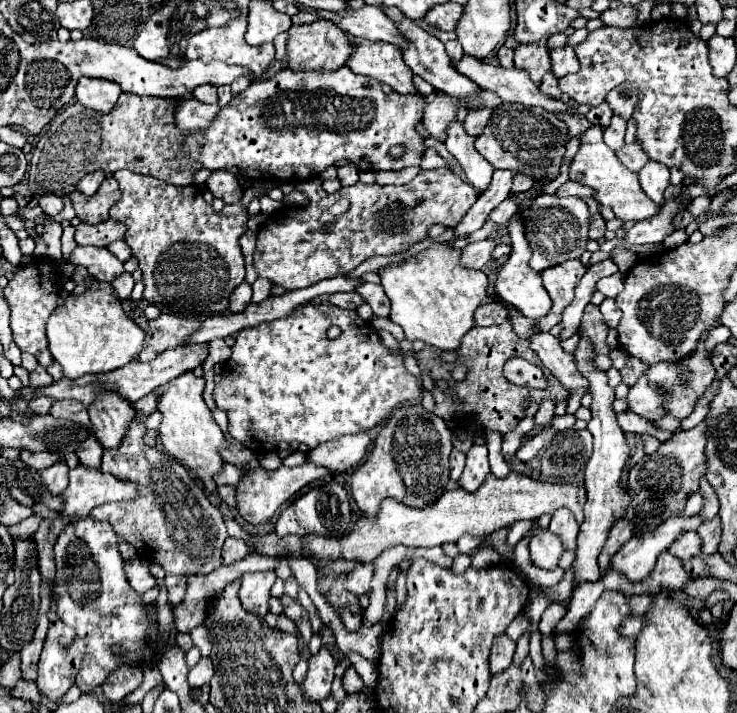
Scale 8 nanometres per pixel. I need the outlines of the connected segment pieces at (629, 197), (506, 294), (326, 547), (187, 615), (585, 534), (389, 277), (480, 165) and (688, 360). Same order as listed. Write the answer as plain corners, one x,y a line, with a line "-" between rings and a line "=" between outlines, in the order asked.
595,125
589,127
581,135
581,147
569,167
569,179
577,181
581,185
593,187
597,193
595,199
599,201
599,205
609,205
613,209
615,217
619,217
621,221
643,221
643,219
653,217
661,209
659,205
649,201
645,191
639,187
637,173
629,173
629,169
625,169
625,165
621,165
621,161
617,161
615,151
609,149
603,141
603,129
595,127
=
519,215
511,217
509,223
507,224
507,229
509,229
509,239
511,239
511,255
507,259
507,263
499,269
497,273
497,283
495,283
495,289
497,289
497,295
499,299
503,299
505,303
513,305
519,313
523,313
525,317
529,319
539,319
543,315
547,315
547,311
551,309
551,299
549,295
545,293
545,287
541,283
541,275
539,273
533,273
529,269
529,257
531,257
531,251
529,251
529,245
527,245
527,239
523,235
523,225
517,223
521,221
=
511,471
509,477
497,479
489,473
487,481
473,493
465,493
463,489
445,491
433,505
417,509
401,505
399,501
385,499
381,503
377,521
357,519
351,527
351,533
341,539
323,539
317,535
305,537
305,549
311,557
317,559
357,559
361,563
375,561
381,551
393,545
409,545
409,547
435,547
447,541
459,541
463,535
483,535
493,533
499,527
511,525
515,521
531,521
543,513
553,513
557,507
567,507
575,515
577,523
583,521
583,503
585,489
575,485
557,485
557,483
541,483
533,481
527,475
=
249,553
245,559
233,563
233,565
221,565
219,569
207,573
207,575
193,575
187,579
187,593
185,599
173,607
173,615
175,615
175,627
183,633
189,633
193,627
201,625
207,613
207,605
223,591
225,585
229,585
231,581
243,577
243,573
247,571
267,571
267,569
275,569
275,557
269,555
261,555
261,553
=
581,337
577,351
573,355
575,355
577,367
591,383
589,393
593,397
593,403
591,403
593,419
587,425
587,429
593,435
593,455
585,467
585,489
587,489
585,521
579,531
577,557
575,557
573,565
575,565
575,581
597,581
601,577
599,565
597,565
597,557
601,553
601,547
607,539
609,529
621,517
621,513
625,511
625,505
629,503
627,489
619,489
619,479
621,479
621,471
625,467
625,461
629,457
629,447
627,447
627,441
625,441
621,427
615,421
615,411
611,407
611,403
615,401
615,395
613,395
613,389
607,385
607,375
605,375
605,371
599,371
591,365
591,359
595,357
591,343
585,337
=
431,243
403,265
379,271
385,295
391,301
391,321
401,325
409,341
423,341
441,351
457,351
463,335
475,325
473,313
487,297
487,275
459,265
461,251
447,243
=
455,119
449,123
445,147
459,161
467,181
475,185
479,191
485,191
487,185
491,183
491,175
495,169
485,161
485,157
477,153
473,143
475,143
475,137
469,137
469,133
465,133
465,127
461,121
=
707,329
707,331
701,335
701,341
697,343
697,349
695,349
691,355
687,355
687,357
679,359
679,361
673,361
673,363
661,361
661,363
655,363
655,365
645,365
645,363
637,361
635,357
627,357
627,363
625,363
625,367
621,369
623,383
631,387
631,385
635,385
641,377
647,377
649,385
655,385
655,387
659,389
659,393
663,395
665,413
667,413
669,417
675,417
675,419
685,419
685,417
689,417
689,415
695,411
695,407
697,407
699,399
703,397
703,393
711,387
711,383
713,383
713,379
715,379
715,367
713,367
713,363
711,363
711,351
707,349
707,335
709,335
709,331
711,331
711,329

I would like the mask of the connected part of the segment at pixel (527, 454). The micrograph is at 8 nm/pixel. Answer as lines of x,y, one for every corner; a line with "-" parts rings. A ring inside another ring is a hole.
543,429
539,435
535,435
535,437
527,439
527,441
523,441
521,449
516,452
517,459
521,459
521,461
529,461
529,459
533,459
533,457
537,455
537,451
539,451
541,447
545,447
545,443
547,443
547,435
549,435
549,441
551,441
551,437
555,435
555,431
547,431
547,429

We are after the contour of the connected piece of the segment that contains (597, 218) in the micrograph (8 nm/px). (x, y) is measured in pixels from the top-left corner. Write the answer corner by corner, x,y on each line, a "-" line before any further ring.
585,197
585,203
589,205
589,211
591,211
591,227
589,227
589,233
593,235
593,239
601,239
603,233
605,233
605,219
599,213
599,205
591,197

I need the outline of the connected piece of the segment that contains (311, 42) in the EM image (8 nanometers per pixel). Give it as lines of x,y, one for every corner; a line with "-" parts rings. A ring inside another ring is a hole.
315,21
311,25
299,25
289,29
287,39
287,67
289,69
313,69
313,71
335,71
343,67
351,53
351,45
343,31
329,21

